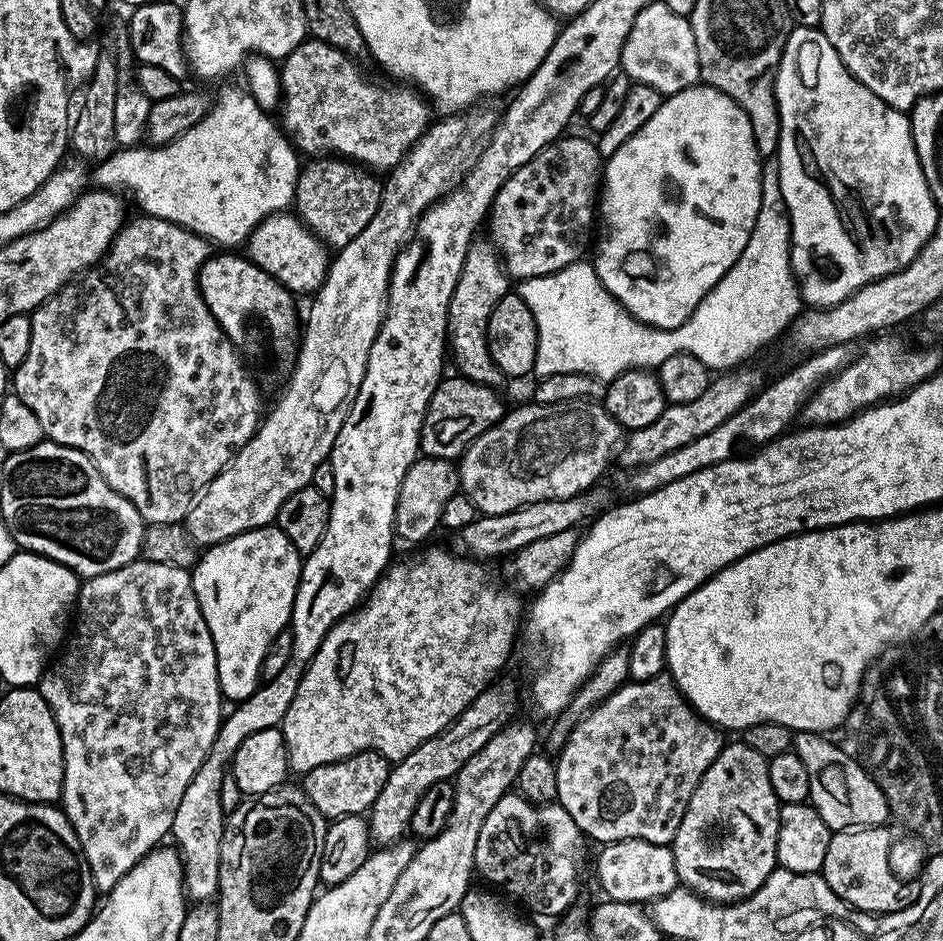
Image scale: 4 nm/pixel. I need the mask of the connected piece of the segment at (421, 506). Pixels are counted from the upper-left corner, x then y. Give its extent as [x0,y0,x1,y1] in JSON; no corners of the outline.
[394,455,460,544]

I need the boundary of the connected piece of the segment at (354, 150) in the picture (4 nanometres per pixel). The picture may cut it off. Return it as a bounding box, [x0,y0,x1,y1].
[279,38,434,174]

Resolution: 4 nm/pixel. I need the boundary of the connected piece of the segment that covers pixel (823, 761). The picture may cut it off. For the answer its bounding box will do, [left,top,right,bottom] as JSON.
[794,732,889,830]

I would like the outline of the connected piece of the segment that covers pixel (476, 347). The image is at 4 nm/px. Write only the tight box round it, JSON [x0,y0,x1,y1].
[448,239,510,389]

